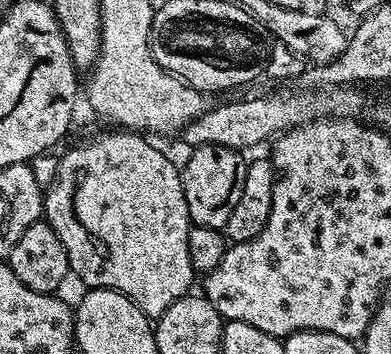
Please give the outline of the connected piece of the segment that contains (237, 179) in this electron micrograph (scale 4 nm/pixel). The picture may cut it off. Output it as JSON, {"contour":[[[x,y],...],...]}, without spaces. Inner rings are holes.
{"contour":[[[198,145],[192,151],[187,163],[180,170],[182,190],[185,191],[186,206],[192,224],[226,228],[234,204],[238,202],[245,183],[246,156],[240,151],[220,145]]]}

